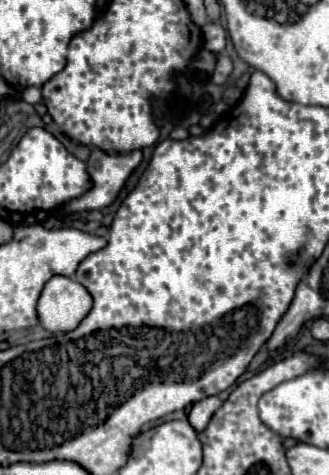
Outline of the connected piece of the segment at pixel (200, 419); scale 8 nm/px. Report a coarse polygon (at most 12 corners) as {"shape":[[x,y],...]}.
{"shape":[[207,397],[191,407],[189,423],[197,431],[209,425],[221,399]]}

